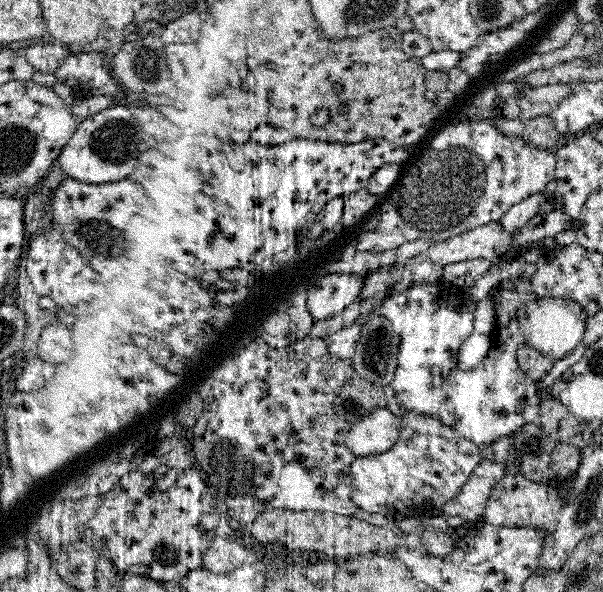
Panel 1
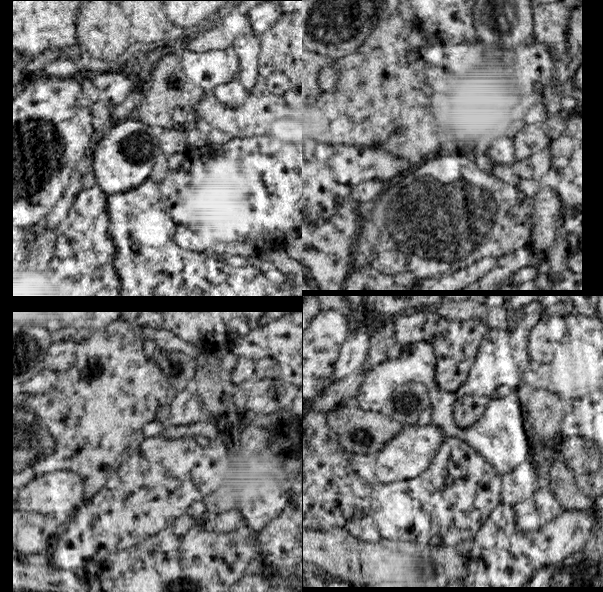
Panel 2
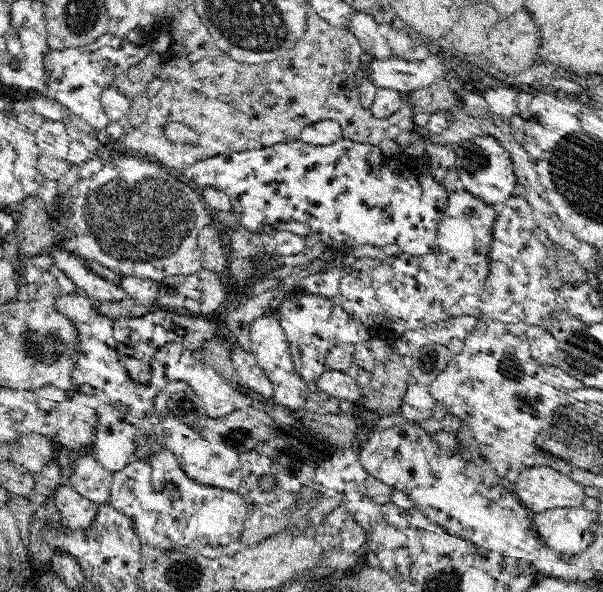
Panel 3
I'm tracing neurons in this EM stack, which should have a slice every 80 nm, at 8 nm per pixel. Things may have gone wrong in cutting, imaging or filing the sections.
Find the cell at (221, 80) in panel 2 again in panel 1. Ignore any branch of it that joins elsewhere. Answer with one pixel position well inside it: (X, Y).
(183, 60)

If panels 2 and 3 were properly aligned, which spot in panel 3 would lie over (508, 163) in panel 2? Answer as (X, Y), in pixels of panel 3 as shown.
(70, 159)

